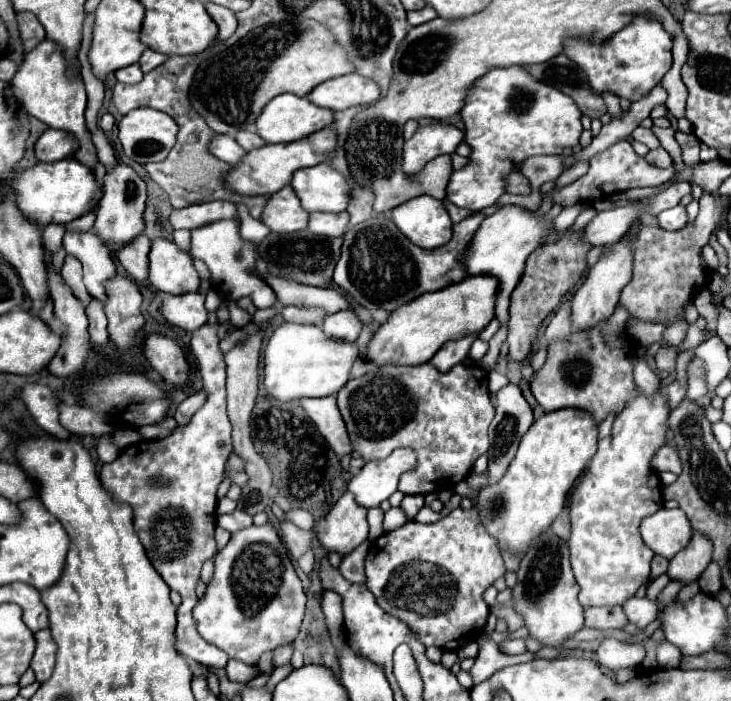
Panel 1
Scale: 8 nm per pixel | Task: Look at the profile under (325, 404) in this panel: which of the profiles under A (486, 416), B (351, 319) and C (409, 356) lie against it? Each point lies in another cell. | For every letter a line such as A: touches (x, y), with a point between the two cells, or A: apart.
A: touches (347, 433)
B: apart
C: apart

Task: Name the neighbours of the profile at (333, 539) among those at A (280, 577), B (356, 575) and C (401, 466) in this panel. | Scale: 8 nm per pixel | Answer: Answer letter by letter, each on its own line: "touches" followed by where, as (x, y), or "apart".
A: apart
B: touches (355, 548)
C: touches (355, 499)

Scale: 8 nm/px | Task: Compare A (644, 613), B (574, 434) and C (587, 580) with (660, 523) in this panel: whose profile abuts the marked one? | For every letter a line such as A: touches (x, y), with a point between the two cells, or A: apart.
A: apart
B: apart
C: touches (640, 533)

